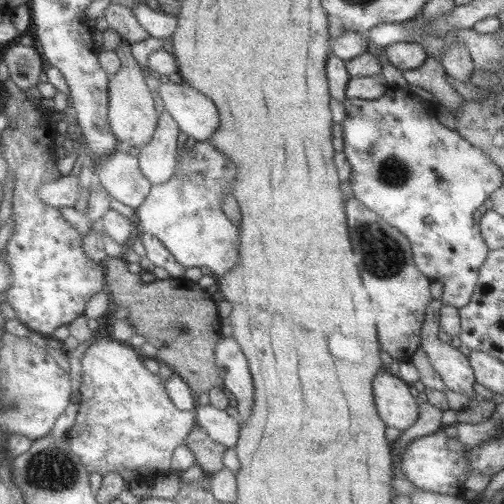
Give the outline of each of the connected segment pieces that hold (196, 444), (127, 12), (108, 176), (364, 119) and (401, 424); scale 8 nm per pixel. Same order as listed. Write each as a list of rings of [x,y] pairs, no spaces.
[[[195,425],[183,439],[187,450],[195,460],[194,464],[201,468],[203,474],[213,474],[222,467],[222,456],[226,446],[215,442],[202,426]]]
[[[108,3],[101,16],[127,42],[136,43],[148,37],[148,32],[136,21],[133,11],[121,4]]]
[[[115,148],[91,167],[112,201],[137,209],[149,194],[151,183],[141,174],[137,156],[133,157]]]
[[[389,87],[373,100],[349,98],[342,104],[345,110],[345,119],[340,123],[342,152],[351,169],[348,182],[353,197],[385,220],[385,224],[407,237],[417,270],[430,282],[441,282],[440,303],[458,309],[470,299],[477,271],[489,252],[472,215],[503,185],[501,169],[457,131],[441,125],[432,102],[408,88]]]
[[[383,369],[373,376],[371,386],[378,417],[386,426],[393,426],[393,428],[403,431],[415,422],[419,401],[411,395],[408,384],[404,380],[389,375],[389,372]]]

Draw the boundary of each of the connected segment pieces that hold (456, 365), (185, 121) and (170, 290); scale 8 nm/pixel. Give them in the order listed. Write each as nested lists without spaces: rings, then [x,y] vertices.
[[[427,314],[420,337],[421,347],[427,353],[430,365],[440,376],[446,389],[476,398],[478,395],[471,388],[474,374],[468,358],[459,352],[456,342],[447,344],[439,341],[438,332],[437,314]]]
[[[160,83],[159,98],[189,141],[209,139],[219,124],[219,113],[208,96],[191,88],[187,83]]]
[[[106,258],[99,263],[104,269],[104,290],[111,294],[113,302],[119,307],[127,307],[126,320],[133,328],[133,334],[145,337],[145,341],[157,349],[156,360],[165,363],[169,368],[177,373],[195,393],[208,392],[210,388],[222,387],[223,381],[220,375],[220,368],[215,362],[215,345],[220,339],[220,318],[216,303],[211,297],[211,293],[202,289],[197,282],[177,277],[168,279],[155,279],[152,282],[143,283],[139,278],[139,273],[127,271],[127,262],[123,258]]]

